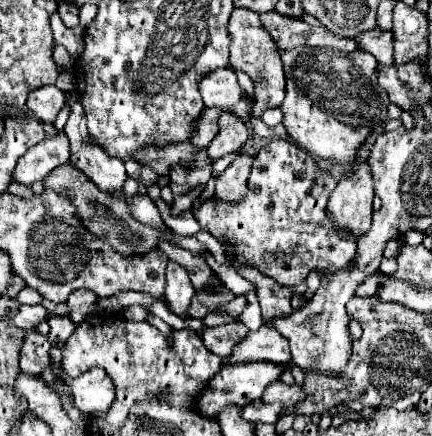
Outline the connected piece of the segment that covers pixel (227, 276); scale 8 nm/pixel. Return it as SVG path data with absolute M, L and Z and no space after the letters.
M209 253L205 257L205 261L235 296L246 295L251 290L255 291L253 284L239 275L233 266L220 265Z

